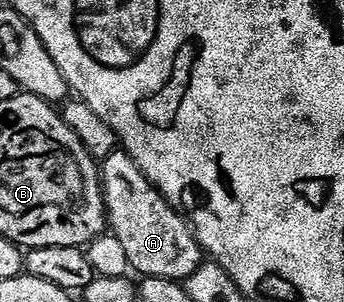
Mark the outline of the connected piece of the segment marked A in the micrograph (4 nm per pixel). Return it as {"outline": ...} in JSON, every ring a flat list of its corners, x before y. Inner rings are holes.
{"outline":[[117,150,109,158,101,161,101,179,103,182,103,200,107,203,107,223,110,231,125,246,125,258,129,258,131,268,139,271,140,277,156,276,186,282,197,269,205,263,205,253,199,247,199,239,187,219,179,209,174,208,156,188,149,178,133,162,128,152]]}

